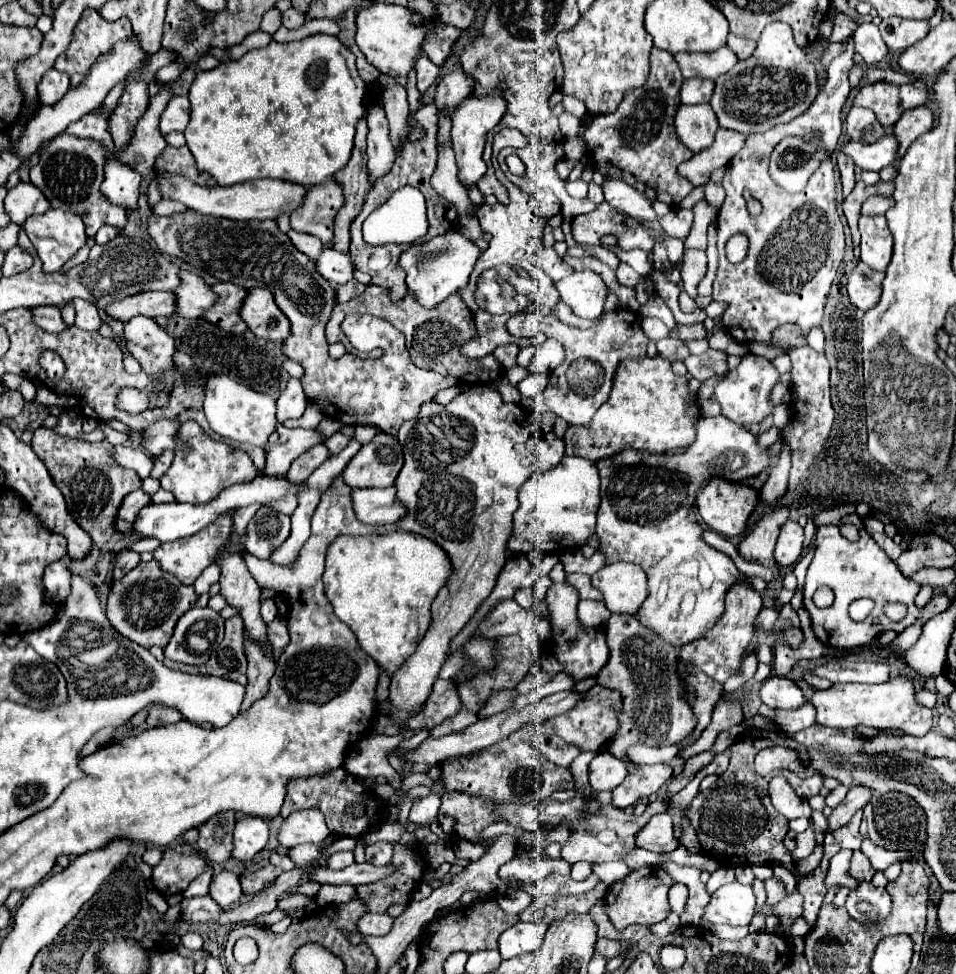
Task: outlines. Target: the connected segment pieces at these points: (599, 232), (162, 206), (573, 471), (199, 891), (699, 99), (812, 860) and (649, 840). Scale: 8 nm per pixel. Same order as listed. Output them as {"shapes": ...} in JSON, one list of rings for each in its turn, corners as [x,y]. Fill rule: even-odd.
{"shapes":[[[[601,203],[595,213],[581,215],[573,221],[573,237],[579,245],[601,245],[601,237],[613,233],[613,207]]],[[[159,201],[155,207],[153,207],[153,213],[155,215],[165,215],[165,217],[171,217],[175,213],[185,213],[187,207],[185,205],[179,205],[177,201]]],[[[563,457],[559,465],[545,473],[533,473],[529,481],[519,489],[519,509],[513,515],[513,535],[507,543],[511,553],[527,551],[563,551],[569,547],[581,547],[595,533],[595,513],[599,507],[599,473],[595,463],[583,457]]],[[[207,865],[207,869],[203,871],[203,875],[199,875],[185,891],[183,891],[183,897],[193,897],[193,895],[207,895],[207,889],[209,889],[209,883],[211,883],[211,877],[213,877],[213,867]]],[[[685,79],[683,87],[681,87],[681,101],[685,105],[695,105],[695,103],[709,103],[711,101],[711,89],[713,89],[713,81],[707,79]]],[[[815,847],[815,851],[797,865],[799,875],[803,876],[813,873],[817,869],[817,865],[821,863],[821,857],[823,857],[823,847]]],[[[669,813],[653,815],[647,821],[647,825],[635,837],[637,837],[635,839],[637,847],[653,851],[653,853],[663,853],[663,851],[677,849],[677,841],[673,837],[673,827],[671,827]]]]}

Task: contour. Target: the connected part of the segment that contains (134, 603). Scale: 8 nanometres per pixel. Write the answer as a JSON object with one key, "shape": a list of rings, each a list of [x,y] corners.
{"shape":[[[157,561],[139,563],[123,581],[113,581],[107,599],[107,619],[111,625],[127,639],[143,647],[165,647],[171,639],[177,619],[197,603],[195,589],[189,585],[179,585],[175,577],[167,577],[157,565]]]}

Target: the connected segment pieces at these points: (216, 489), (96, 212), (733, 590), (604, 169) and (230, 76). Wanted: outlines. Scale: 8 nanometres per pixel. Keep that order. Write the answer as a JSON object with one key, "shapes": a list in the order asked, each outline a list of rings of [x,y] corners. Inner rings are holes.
{"shapes":[[[[195,421],[183,423],[183,437],[191,441],[191,453],[175,453],[171,469],[161,479],[161,487],[171,491],[177,503],[207,505],[223,489],[237,483],[249,483],[257,477],[257,469],[243,449],[235,449],[231,445],[213,441],[207,433],[203,433],[199,425],[195,425]]],[[[61,133],[43,149],[39,163],[31,169],[31,183],[41,189],[53,209],[71,211],[83,217],[87,225],[87,237],[95,237],[97,229],[103,225],[113,225],[117,229],[125,227],[125,209],[113,207],[99,191],[103,181],[103,165],[105,153],[99,143]]],[[[739,579],[737,583],[733,583],[725,595],[725,609],[719,615],[719,621],[707,633],[703,633],[703,637],[681,647],[681,661],[691,661],[715,681],[725,683],[727,677],[739,673],[741,669],[743,649],[753,637],[753,623],[761,607],[761,595],[751,587],[749,581]]],[[[653,47],[649,55],[649,79],[643,89],[631,91],[621,101],[619,109],[613,115],[595,115],[589,129],[583,131],[587,141],[587,149],[591,151],[591,161],[603,175],[613,179],[623,179],[641,191],[647,199],[663,199],[667,205],[677,207],[679,201],[691,193],[693,185],[689,179],[677,173],[677,165],[681,163],[675,157],[675,151],[669,147],[669,141],[675,139],[673,117],[679,107],[679,97],[667,97],[663,91],[663,83],[657,77],[661,67],[671,67],[675,61],[667,51]]],[[[317,33],[317,35],[309,35],[301,41],[291,41],[291,43],[271,41],[263,49],[247,51],[239,61],[227,61],[227,63],[221,63],[219,67],[211,69],[211,71],[197,73],[197,77],[195,77],[195,81],[189,89],[191,121],[185,129],[187,147],[191,149],[195,161],[197,161],[197,167],[201,171],[209,173],[217,181],[217,185],[235,185],[235,183],[243,183],[243,181],[251,181],[251,179],[271,177],[271,179],[297,183],[297,185],[303,185],[303,187],[313,187],[313,185],[319,185],[325,179],[333,177],[339,169],[343,169],[343,165],[347,165],[347,161],[351,157],[353,137],[355,137],[355,123],[357,123],[357,117],[363,117],[363,113],[365,113],[365,97],[367,97],[365,83],[357,77],[355,67],[349,69],[343,51],[345,51],[345,47],[337,37]]]]}

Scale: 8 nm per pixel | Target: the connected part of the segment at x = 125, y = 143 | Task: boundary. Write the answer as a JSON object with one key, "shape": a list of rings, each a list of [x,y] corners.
{"shape":[[[133,73],[127,77],[129,87],[125,89],[123,97],[119,99],[119,105],[113,109],[111,119],[109,119],[109,131],[115,141],[117,151],[125,151],[131,143],[131,137],[135,133],[137,121],[143,117],[149,105],[149,95],[147,95],[147,83],[139,81],[139,73]]]}

